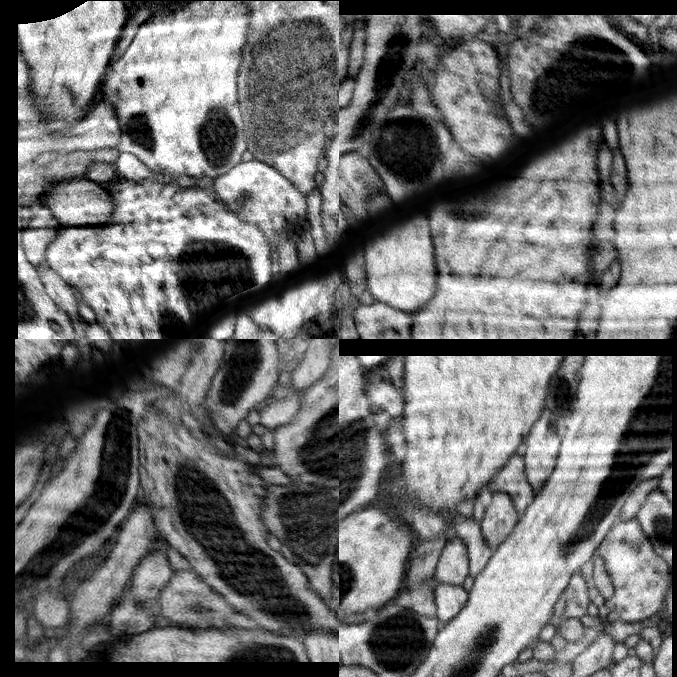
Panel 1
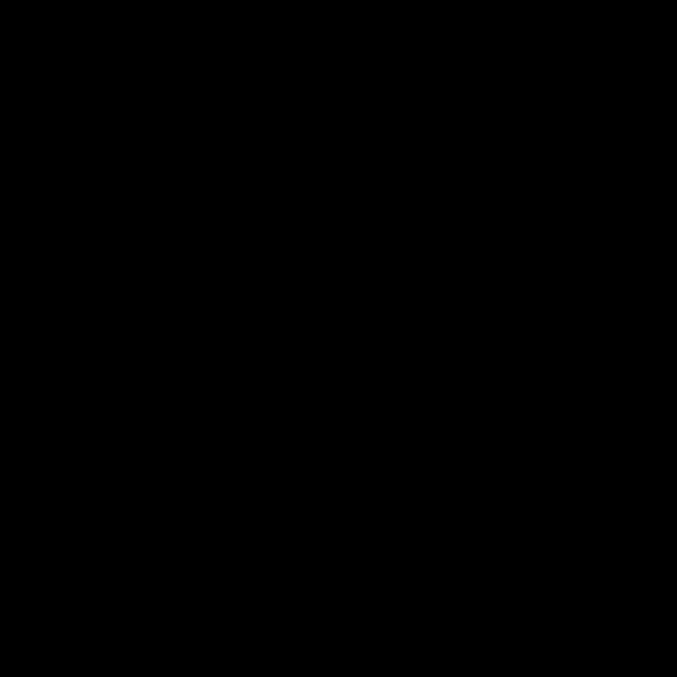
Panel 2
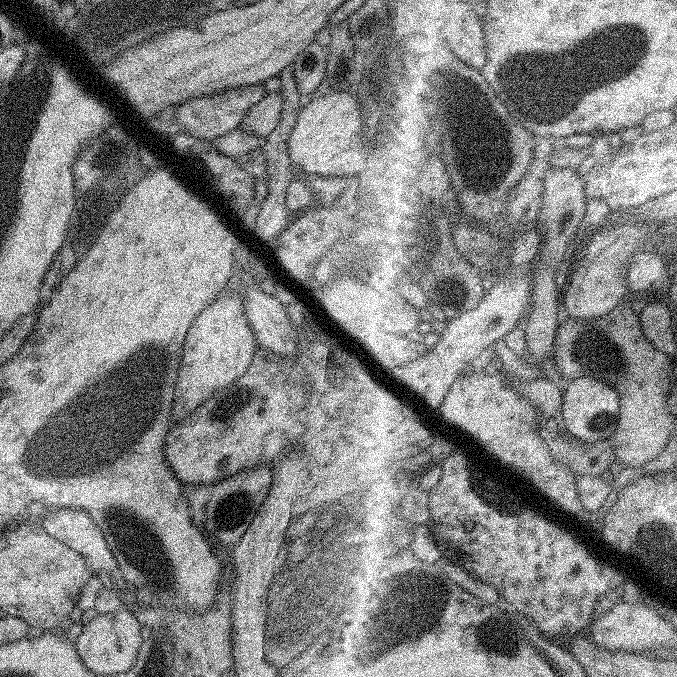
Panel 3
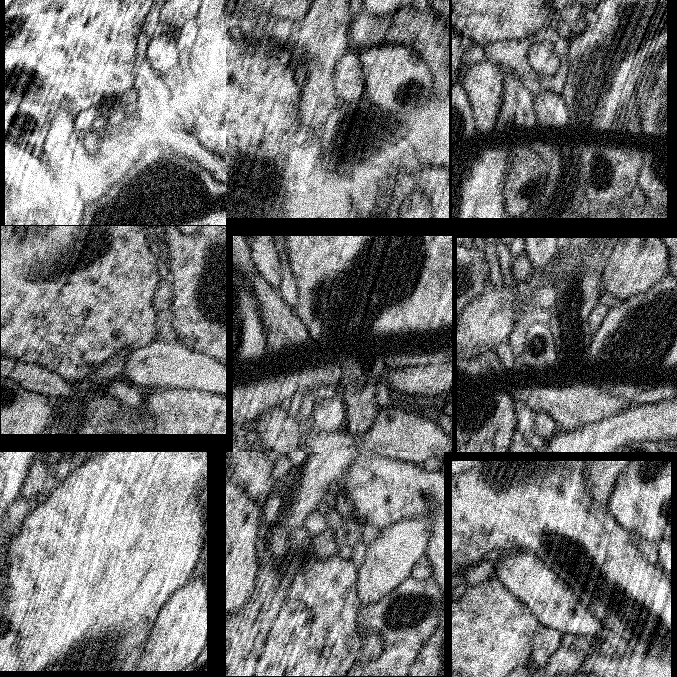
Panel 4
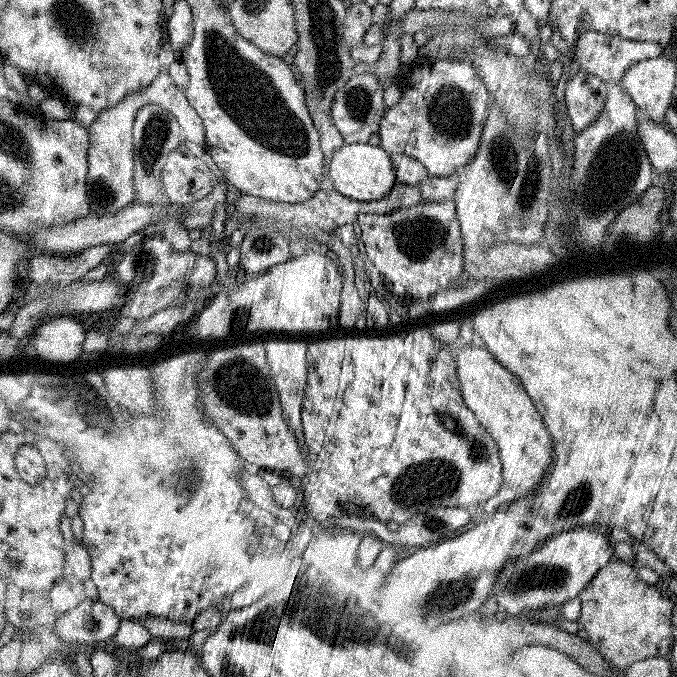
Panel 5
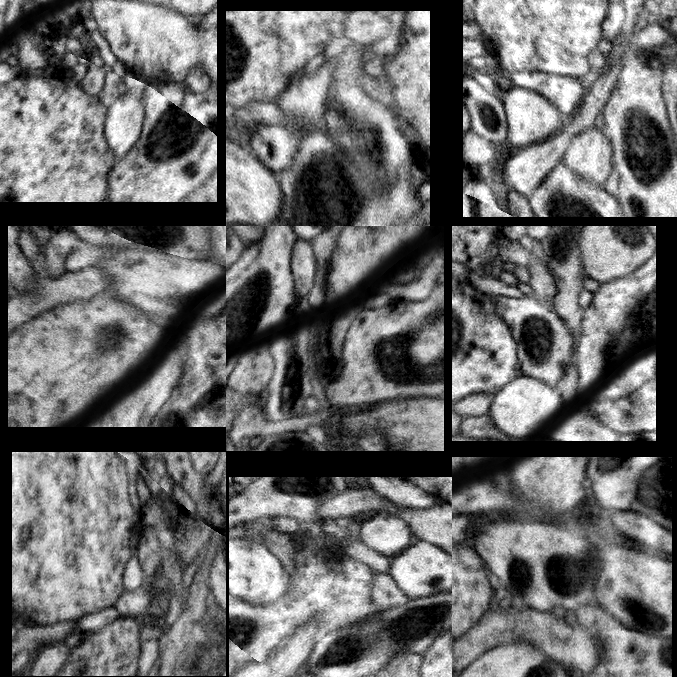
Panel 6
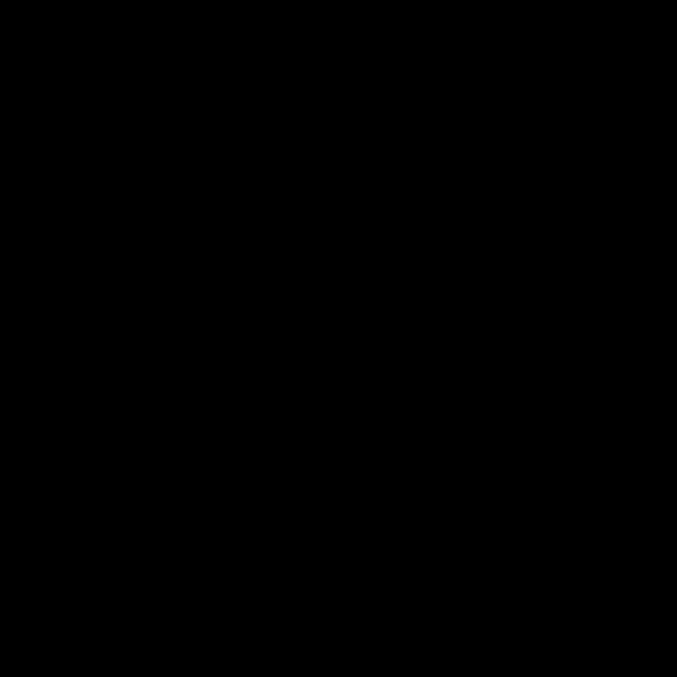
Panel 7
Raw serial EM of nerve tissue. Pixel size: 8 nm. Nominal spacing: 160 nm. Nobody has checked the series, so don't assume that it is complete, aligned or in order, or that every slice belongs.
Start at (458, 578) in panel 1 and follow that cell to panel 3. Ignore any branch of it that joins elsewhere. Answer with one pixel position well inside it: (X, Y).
(263, 117)

